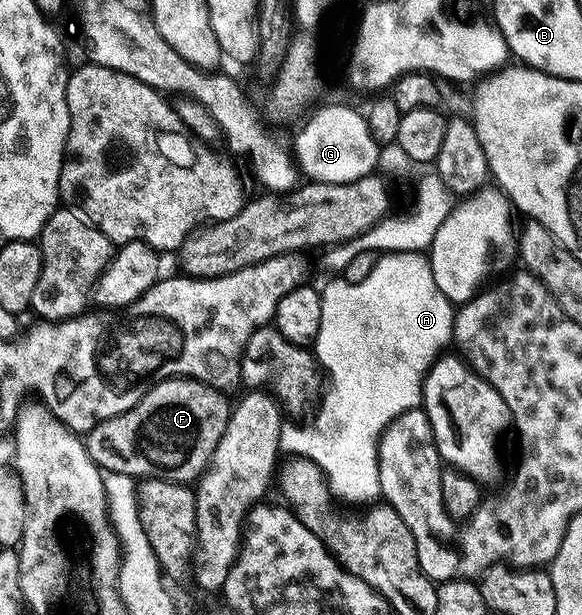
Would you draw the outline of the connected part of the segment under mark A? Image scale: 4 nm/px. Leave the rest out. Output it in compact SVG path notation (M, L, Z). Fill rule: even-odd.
M396 252L394 254L381 254L376 260L374 269L366 281L348 283L342 277L332 277L325 287L320 291L322 301L322 325L318 329L314 340L314 354L321 372L328 374L328 392L320 403L320 412L313 417L312 423L304 423L301 427L295 427L292 421L285 422L284 428L280 430L280 445L285 452L288 451L292 457L312 463L319 468L328 483L328 490L333 496L345 499L348 503L368 503L371 499L379 500L380 493L380 436L387 430L400 415L407 411L417 410L421 406L424 397L424 378L428 376L428 369L436 362L438 356L445 350L447 343L453 342L452 324L454 322L454 305L438 289L438 281L434 281L432 264L429 256L419 252Z

